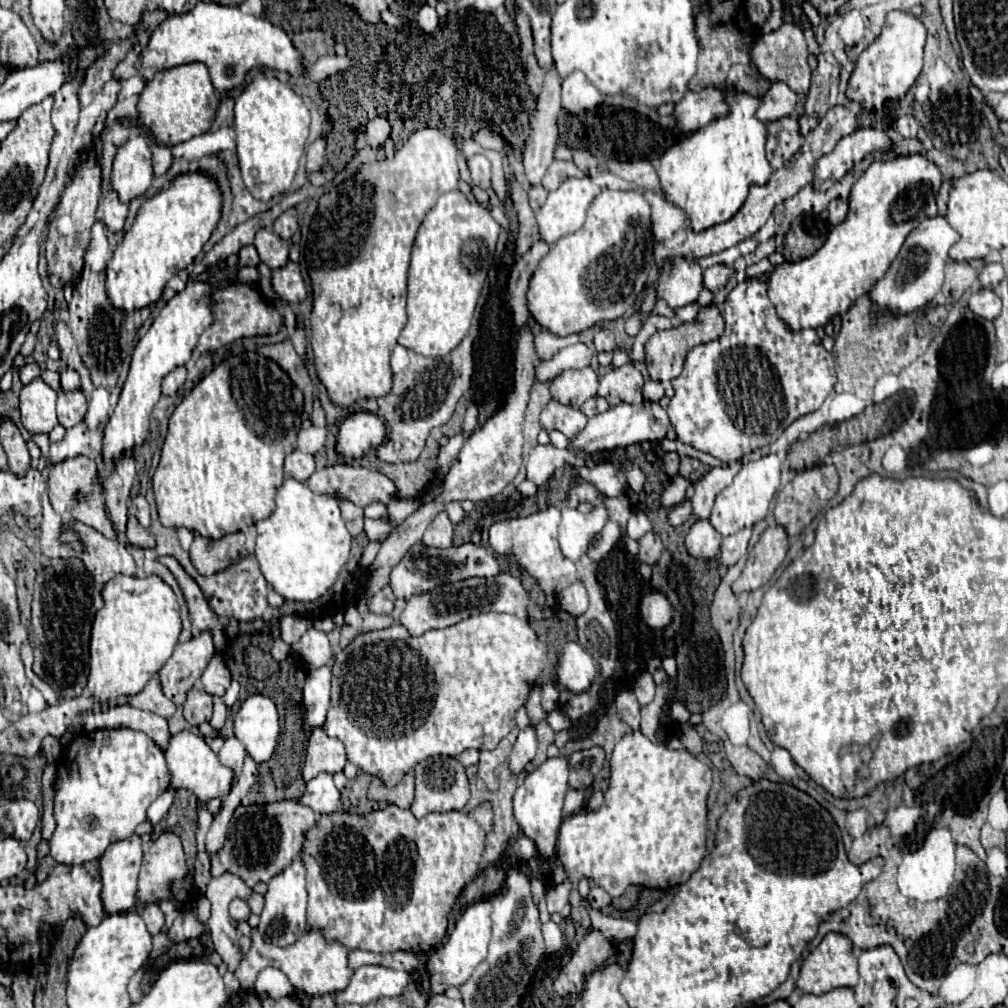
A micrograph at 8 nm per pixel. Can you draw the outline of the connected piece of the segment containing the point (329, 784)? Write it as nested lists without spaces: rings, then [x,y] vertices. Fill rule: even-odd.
[[[320,773],[306,783],[306,791],[300,797],[302,805],[314,809],[314,813],[332,813],[340,805],[340,791],[336,789],[330,773]]]

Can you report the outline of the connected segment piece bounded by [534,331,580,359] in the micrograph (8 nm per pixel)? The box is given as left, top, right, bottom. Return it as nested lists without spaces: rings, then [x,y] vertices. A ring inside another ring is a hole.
[[[542,331],[536,335],[536,351],[540,359],[552,359],[560,349],[574,345],[580,341],[578,335],[566,335],[566,337],[554,337],[550,331]]]

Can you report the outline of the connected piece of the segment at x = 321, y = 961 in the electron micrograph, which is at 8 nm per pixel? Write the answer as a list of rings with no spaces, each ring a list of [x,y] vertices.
[[[252,929],[252,947],[240,961],[240,965],[236,969],[236,977],[240,979],[242,989],[254,989],[258,971],[262,971],[264,967],[276,967],[288,975],[290,983],[296,989],[302,989],[308,995],[334,993],[336,989],[344,989],[344,985],[348,985],[348,981],[352,977],[352,969],[348,967],[348,953],[350,951],[344,949],[344,945],[340,945],[336,941],[334,943],[324,941],[324,937],[320,937],[320,933],[308,931],[296,945],[282,949],[282,947],[266,943],[260,937],[258,929]]]

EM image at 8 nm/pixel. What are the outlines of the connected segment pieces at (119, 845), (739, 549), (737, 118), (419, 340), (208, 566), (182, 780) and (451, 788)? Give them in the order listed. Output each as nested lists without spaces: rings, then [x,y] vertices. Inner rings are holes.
[[[130,835],[108,845],[100,857],[102,901],[106,913],[124,913],[136,905],[136,881],[142,863],[142,839]]]
[[[740,529],[738,533],[724,537],[720,547],[720,563],[726,567],[734,565],[746,553],[748,541],[750,541],[750,529]]]
[[[732,89],[726,93],[726,103],[726,115],[669,147],[660,159],[658,177],[662,191],[670,203],[678,205],[688,215],[692,229],[708,229],[708,225],[734,217],[744,203],[750,185],[764,185],[772,175],[772,167],[764,153],[768,135],[766,123],[756,117],[762,99]]]
[[[458,189],[448,191],[438,197],[438,205],[430,209],[426,219],[422,221],[412,247],[412,259],[408,269],[408,301],[406,301],[408,323],[398,337],[398,343],[402,347],[412,349],[426,357],[444,357],[454,347],[458,347],[458,343],[466,337],[470,329],[480,289],[486,281],[488,267],[492,265],[498,233],[500,225],[492,219],[490,211],[476,201],[468,201],[468,197],[462,191]]]
[[[244,531],[228,533],[222,539],[214,541],[197,535],[190,547],[192,563],[196,565],[198,573],[218,573],[220,569],[226,569],[234,561],[234,553],[238,559],[240,551],[244,549],[244,539]]]
[[[180,731],[176,735],[170,735],[168,747],[164,751],[166,755],[166,763],[170,769],[170,785],[174,789],[190,789],[200,801],[208,801],[212,797],[220,797],[224,799],[232,787],[232,773],[228,773],[228,769],[224,769],[224,765],[220,765],[216,753],[208,747],[208,743],[192,733],[192,731]]]
[[[436,755],[420,761],[416,765],[416,797],[410,807],[416,819],[432,813],[432,811],[452,811],[452,809],[464,809],[464,805],[470,799],[470,783],[466,777],[464,765],[456,757],[448,755]]]

